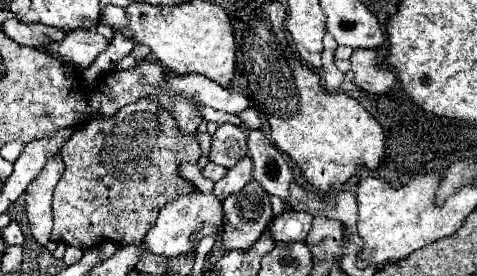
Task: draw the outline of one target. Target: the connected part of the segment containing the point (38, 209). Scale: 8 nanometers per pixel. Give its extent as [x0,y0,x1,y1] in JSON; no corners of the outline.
[24,152,64,246]

